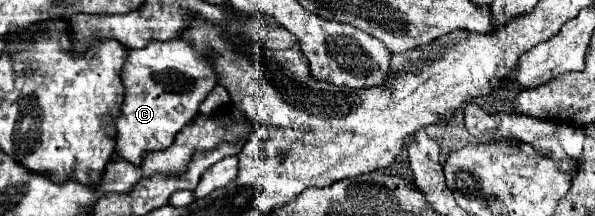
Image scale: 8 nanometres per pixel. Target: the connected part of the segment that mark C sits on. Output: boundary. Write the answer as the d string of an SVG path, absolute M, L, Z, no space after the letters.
M184 39L150 41L144 49L130 51L120 79L124 83L124 101L118 119L114 119L116 153L136 167L142 163L142 155L168 149L176 133L196 115L198 105L218 85L212 59L198 55Z

